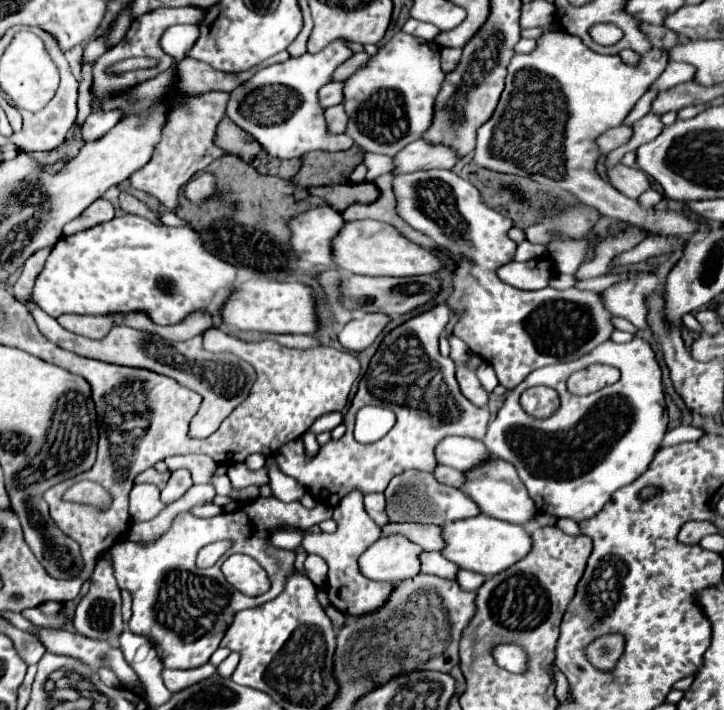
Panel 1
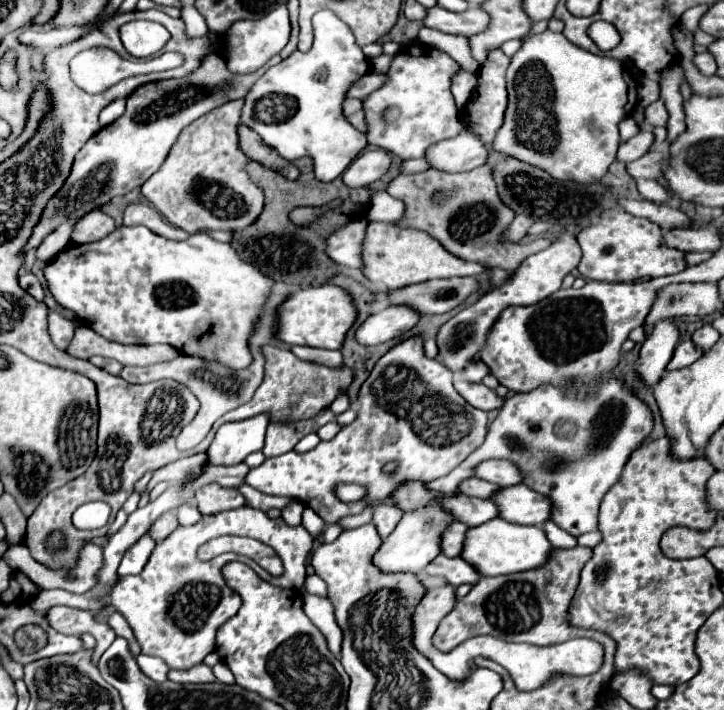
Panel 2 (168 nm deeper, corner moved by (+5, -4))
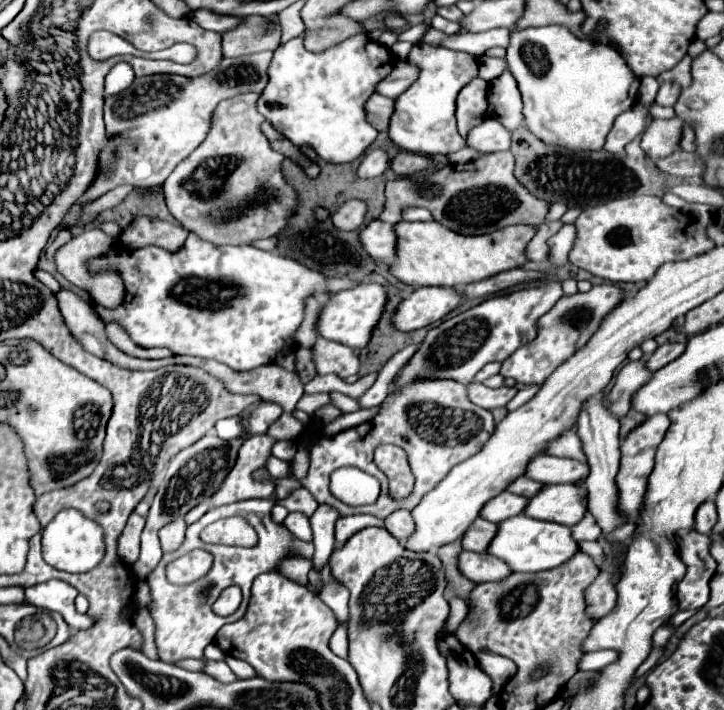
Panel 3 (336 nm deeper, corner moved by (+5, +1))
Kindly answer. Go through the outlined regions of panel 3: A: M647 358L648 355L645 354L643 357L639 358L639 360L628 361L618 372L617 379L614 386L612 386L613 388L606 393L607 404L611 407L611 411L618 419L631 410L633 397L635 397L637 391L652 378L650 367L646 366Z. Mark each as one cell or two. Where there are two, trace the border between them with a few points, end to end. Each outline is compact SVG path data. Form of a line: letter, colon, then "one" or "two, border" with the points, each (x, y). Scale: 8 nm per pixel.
A: one

